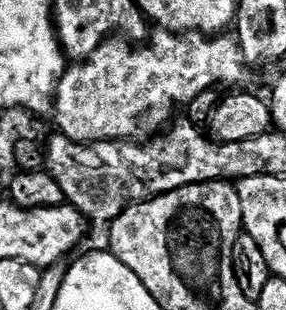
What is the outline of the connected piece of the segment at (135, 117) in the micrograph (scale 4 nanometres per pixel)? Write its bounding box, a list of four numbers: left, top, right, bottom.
[54,31,246,143]

